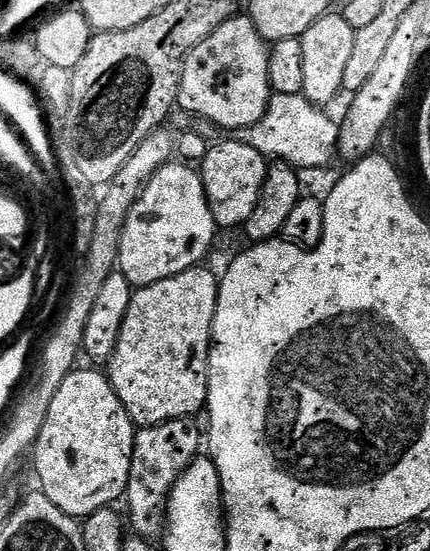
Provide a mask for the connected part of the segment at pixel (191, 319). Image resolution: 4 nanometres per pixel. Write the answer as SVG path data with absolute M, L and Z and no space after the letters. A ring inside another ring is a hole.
M197 265L174 277L166 277L166 281L133 290L130 309L126 309L126 321L122 321L122 333L118 333L118 345L106 363L106 374L114 393L118 393L118 401L122 401L137 428L153 427L171 419L196 417L199 411L201 414L205 410L208 353L212 349L212 326L219 292L220 279L208 265Z

